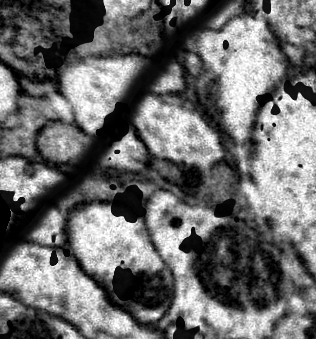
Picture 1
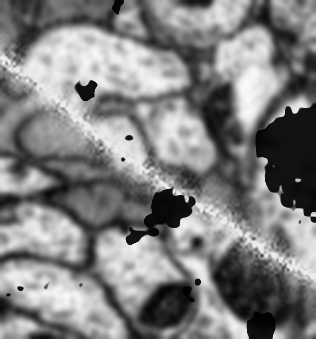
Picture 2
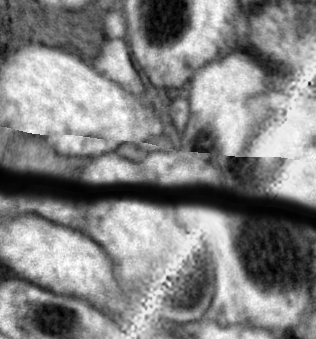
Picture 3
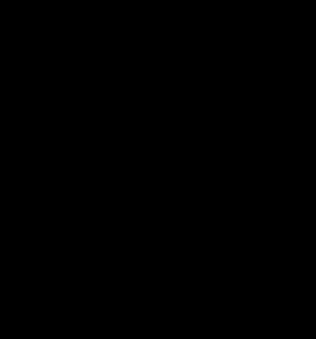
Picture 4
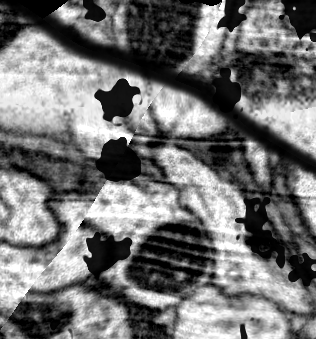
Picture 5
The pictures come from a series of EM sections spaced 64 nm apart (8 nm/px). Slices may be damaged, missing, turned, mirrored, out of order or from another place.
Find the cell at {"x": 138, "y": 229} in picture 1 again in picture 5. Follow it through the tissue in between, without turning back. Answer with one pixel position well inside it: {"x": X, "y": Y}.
{"x": 160, "y": 254}

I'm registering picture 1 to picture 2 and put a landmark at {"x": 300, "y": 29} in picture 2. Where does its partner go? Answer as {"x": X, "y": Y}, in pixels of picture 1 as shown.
{"x": 295, "y": 16}

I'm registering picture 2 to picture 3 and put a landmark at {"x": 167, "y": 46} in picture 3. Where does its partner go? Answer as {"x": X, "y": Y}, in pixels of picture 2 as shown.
{"x": 196, "y": 13}

